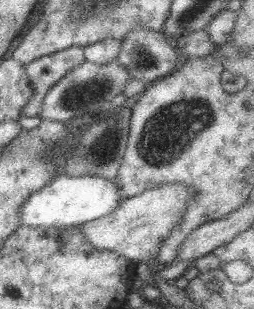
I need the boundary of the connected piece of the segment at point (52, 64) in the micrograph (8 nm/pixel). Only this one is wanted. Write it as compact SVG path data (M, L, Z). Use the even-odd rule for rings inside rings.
M75 46L65 51L51 53L27 64L27 73L31 75L31 81L38 87L38 91L35 92L35 99L31 100L31 104L23 110L23 116L40 117L50 91L59 81L67 77L67 72L85 61L84 47Z

